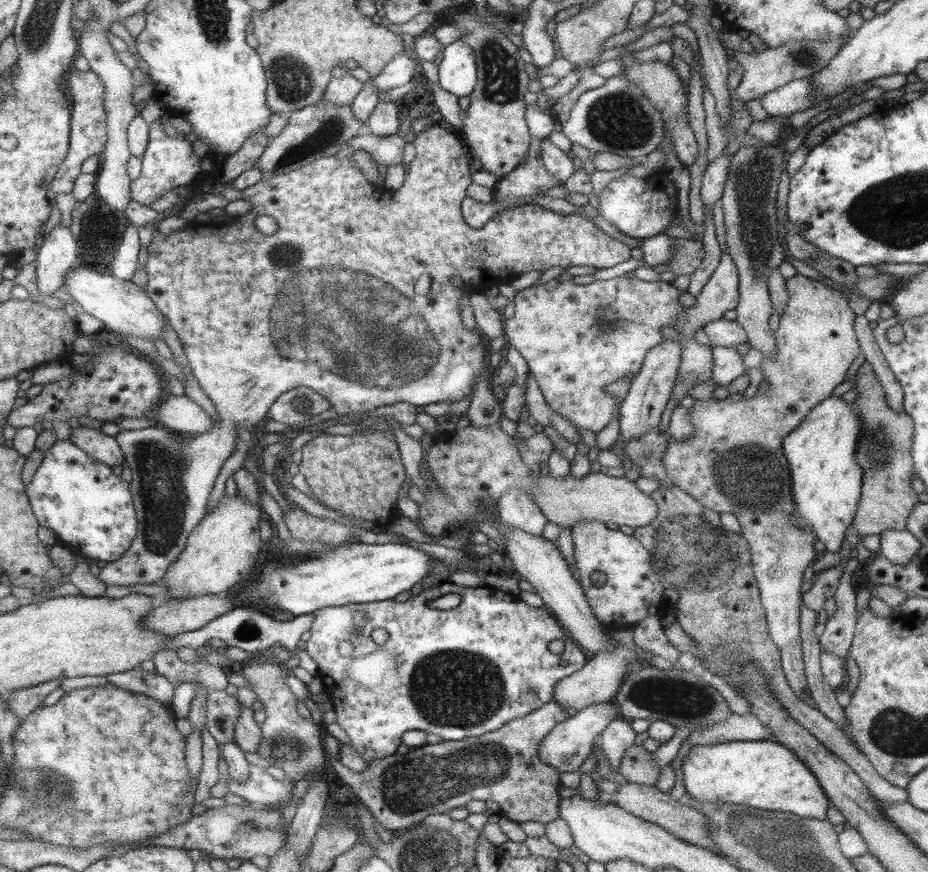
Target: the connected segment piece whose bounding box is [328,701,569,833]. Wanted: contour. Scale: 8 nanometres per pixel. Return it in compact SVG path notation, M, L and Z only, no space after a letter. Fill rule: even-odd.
M555 701L547 702L532 710L526 716L517 717L503 724L493 732L481 736L446 740L435 744L412 747L405 754L393 753L389 756L370 760L363 770L353 772L341 764L337 758L329 763L330 769L349 787L359 802L366 806L372 817L385 830L400 832L418 823L424 816L447 813L451 808L463 807L471 800L493 802L499 806L498 814L515 822L541 822L545 824L558 816L558 805L561 798L557 797L558 770L538 759L536 748L538 742L549 734L555 724L563 723L567 718L567 710Z

